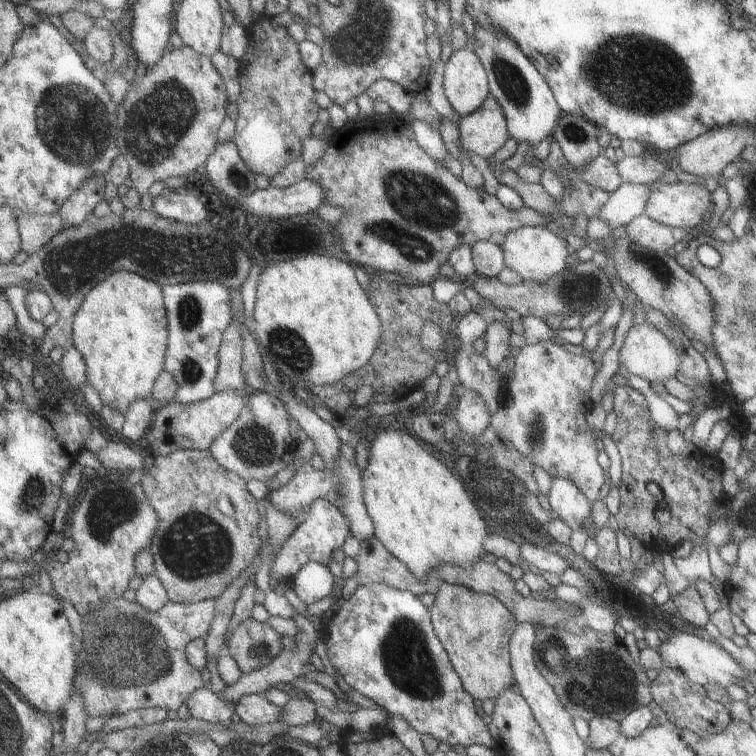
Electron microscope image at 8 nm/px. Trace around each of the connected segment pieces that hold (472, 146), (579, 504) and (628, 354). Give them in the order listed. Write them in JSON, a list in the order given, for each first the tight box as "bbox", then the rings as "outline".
[{"bbox":[459,96,510,161],"outline":[[[491,96],[475,113],[468,114],[459,120],[460,148],[462,148],[462,152],[466,152],[467,161],[470,160],[469,154],[476,154],[476,156],[481,156],[486,160],[490,159],[502,148],[510,136],[503,107],[500,105],[500,102],[496,102],[496,98]]]},{"bbox":[546,476,593,529],"outline":[[[552,476],[550,490],[546,494],[550,502],[550,511],[554,516],[558,516],[571,529],[584,529],[584,520],[591,517],[593,504],[590,504],[580,490],[570,480]]]},{"bbox":[618,323,680,385],"outline":[[[646,323],[634,324],[630,328],[618,352],[618,362],[619,365],[626,368],[630,376],[634,375],[648,381],[660,382],[662,385],[668,378],[676,377],[678,366],[680,366],[680,358],[678,358],[674,344],[658,328],[652,328]]]}]

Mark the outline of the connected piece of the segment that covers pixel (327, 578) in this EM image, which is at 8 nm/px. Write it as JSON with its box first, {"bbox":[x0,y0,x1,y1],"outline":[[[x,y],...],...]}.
{"bbox":[292,562,336,606],"outline":[[[308,562],[293,579],[292,588],[307,606],[316,605],[334,592],[336,576],[327,565]]]}

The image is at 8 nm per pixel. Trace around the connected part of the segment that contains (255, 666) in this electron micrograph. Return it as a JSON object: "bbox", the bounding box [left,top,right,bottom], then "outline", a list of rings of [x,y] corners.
{"bbox":[227,618,286,673],"outline":[[[250,618],[229,634],[227,645],[242,672],[251,673],[268,666],[286,650],[282,637],[284,634],[280,634],[269,621],[258,622]]]}

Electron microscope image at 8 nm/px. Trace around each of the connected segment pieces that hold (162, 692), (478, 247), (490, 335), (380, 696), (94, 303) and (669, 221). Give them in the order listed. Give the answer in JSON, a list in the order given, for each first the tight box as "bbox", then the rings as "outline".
[{"bbox":[74,596,218,718],"outline":[[[120,596],[108,600],[106,606],[94,610],[90,614],[92,618],[83,622],[83,643],[78,646],[80,669],[74,680],[74,692],[84,694],[86,712],[93,718],[106,714],[122,715],[136,709],[153,707],[178,712],[196,690],[205,686],[202,672],[188,661],[187,649],[193,641],[210,634],[216,614],[218,614],[218,599],[193,604],[171,601],[164,608],[154,611],[145,608],[138,601],[131,602]]]},{"bbox":[471,241,505,277],"outline":[[[479,241],[472,245],[471,258],[476,277],[498,277],[505,266],[504,256],[500,246],[489,241]]]},{"bbox":[484,320,511,373],"outline":[[[498,320],[491,322],[486,330],[484,340],[486,340],[486,348],[484,349],[484,357],[487,359],[490,368],[496,373],[499,365],[506,361],[509,354],[509,337],[511,336],[510,320]]]},{"bbox":[323,583,494,750],"outline":[[[385,583],[362,584],[354,594],[344,598],[342,608],[323,630],[329,660],[352,690],[372,699],[392,716],[404,718],[421,735],[432,735],[439,744],[446,743],[455,750],[472,744],[484,744],[486,748],[494,749],[494,740],[482,718],[478,718],[473,697],[464,690],[448,650],[435,630],[432,612],[420,596]]]},{"bbox":[74,270,170,414],"outline":[[[120,270],[88,294],[74,320],[75,348],[84,354],[89,383],[97,390],[104,405],[124,414],[138,398],[153,400],[156,382],[165,372],[170,329],[164,290],[165,287],[156,280],[130,270]]]},{"bbox":[643,181,713,230],"outline":[[[676,181],[674,184],[654,184],[643,214],[655,222],[660,222],[660,224],[695,230],[704,221],[704,216],[708,212],[712,216],[713,210],[712,195],[701,181],[694,184]]]}]

